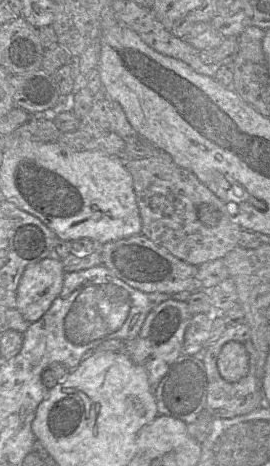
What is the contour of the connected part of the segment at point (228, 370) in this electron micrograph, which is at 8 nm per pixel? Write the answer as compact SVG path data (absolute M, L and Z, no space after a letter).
M237 341L225 343L217 359L217 368L225 381L240 381L249 371L249 355L245 347Z

